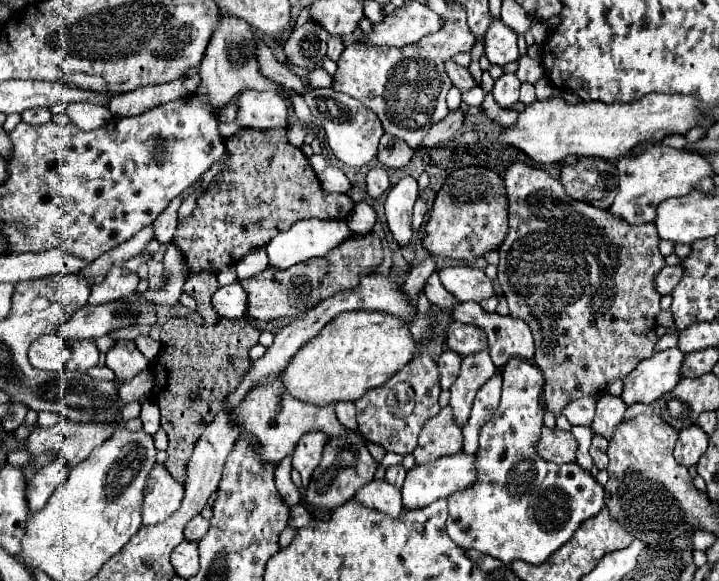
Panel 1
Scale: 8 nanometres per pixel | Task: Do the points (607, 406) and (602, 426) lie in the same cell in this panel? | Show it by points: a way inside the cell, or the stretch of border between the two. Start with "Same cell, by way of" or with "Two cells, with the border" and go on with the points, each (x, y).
Same cell, by way of (602, 425)

